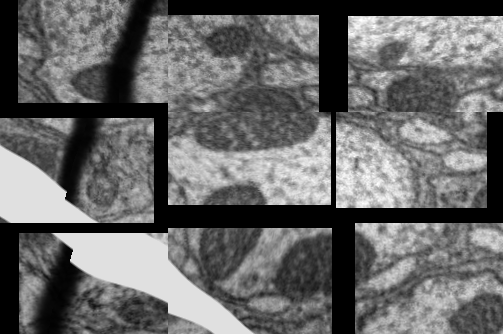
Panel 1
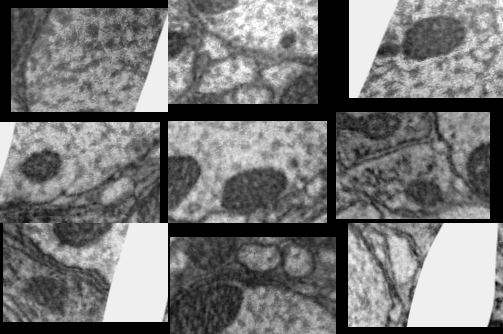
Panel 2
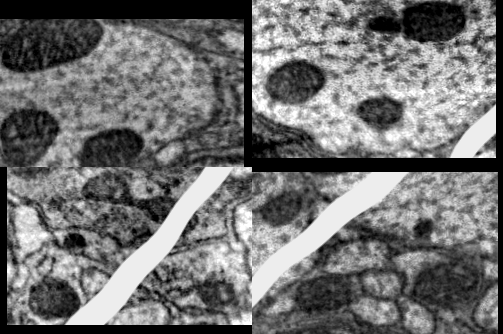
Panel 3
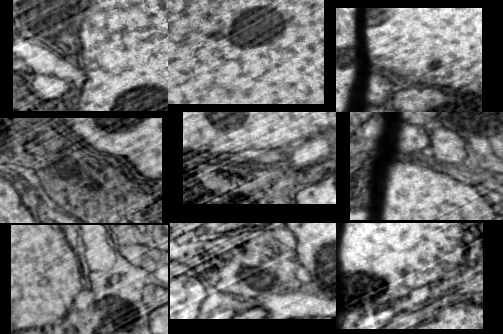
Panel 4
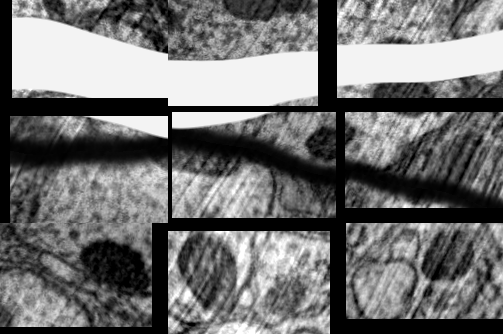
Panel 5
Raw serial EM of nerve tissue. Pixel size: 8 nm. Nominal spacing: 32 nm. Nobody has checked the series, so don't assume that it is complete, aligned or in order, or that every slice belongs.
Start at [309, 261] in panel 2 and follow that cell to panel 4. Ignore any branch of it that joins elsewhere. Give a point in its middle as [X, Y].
[448, 146]

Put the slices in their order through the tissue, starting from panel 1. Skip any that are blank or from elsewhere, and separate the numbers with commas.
1, 5, 3, 2, 4

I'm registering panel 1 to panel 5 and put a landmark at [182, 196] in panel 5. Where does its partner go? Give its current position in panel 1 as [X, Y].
[276, 170]

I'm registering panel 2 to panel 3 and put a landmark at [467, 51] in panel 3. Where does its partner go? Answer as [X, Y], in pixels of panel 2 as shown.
[464, 63]

